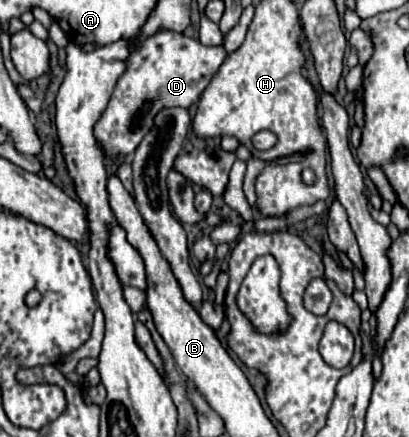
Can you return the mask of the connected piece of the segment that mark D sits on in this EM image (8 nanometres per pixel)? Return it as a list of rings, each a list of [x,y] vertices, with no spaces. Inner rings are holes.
[[[158,31],[138,41],[126,59],[126,71],[118,77],[102,117],[94,125],[94,137],[102,143],[108,157],[112,157],[112,163],[120,155],[132,155],[138,149],[160,111],[172,107],[190,109],[210,85],[224,59],[224,47],[206,47],[174,31]]]

